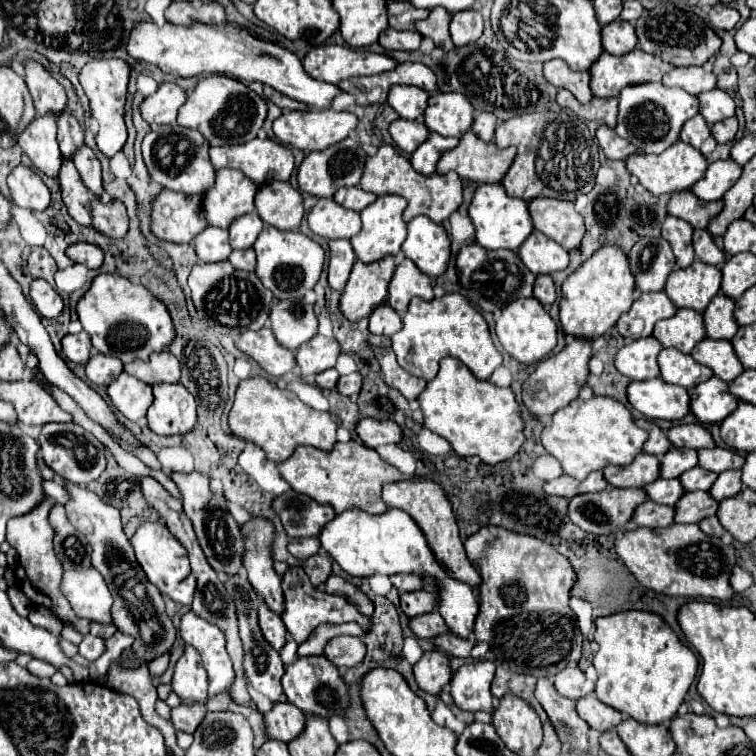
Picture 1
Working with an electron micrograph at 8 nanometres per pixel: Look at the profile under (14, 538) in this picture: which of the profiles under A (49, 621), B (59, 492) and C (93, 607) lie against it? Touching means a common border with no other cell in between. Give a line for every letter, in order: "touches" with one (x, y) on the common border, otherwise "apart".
A: touches (49, 609)
B: touches (50, 497)
C: touches (69, 602)

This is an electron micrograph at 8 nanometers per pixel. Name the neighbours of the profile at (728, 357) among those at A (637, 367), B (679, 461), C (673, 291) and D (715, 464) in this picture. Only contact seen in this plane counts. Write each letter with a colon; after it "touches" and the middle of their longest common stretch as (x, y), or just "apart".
A: apart
B: apart
C: apart
D: apart

